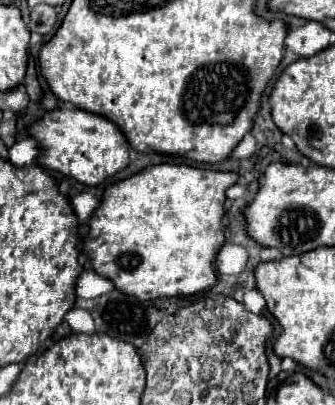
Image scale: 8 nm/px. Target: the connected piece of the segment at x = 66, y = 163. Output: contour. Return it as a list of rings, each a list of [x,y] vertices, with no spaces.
[[[59,108],[57,112],[47,112],[35,126],[31,126],[31,136],[41,144],[41,156],[37,160],[43,168],[73,176],[87,186],[97,186],[131,164],[129,140],[121,134],[117,124],[85,110]]]

